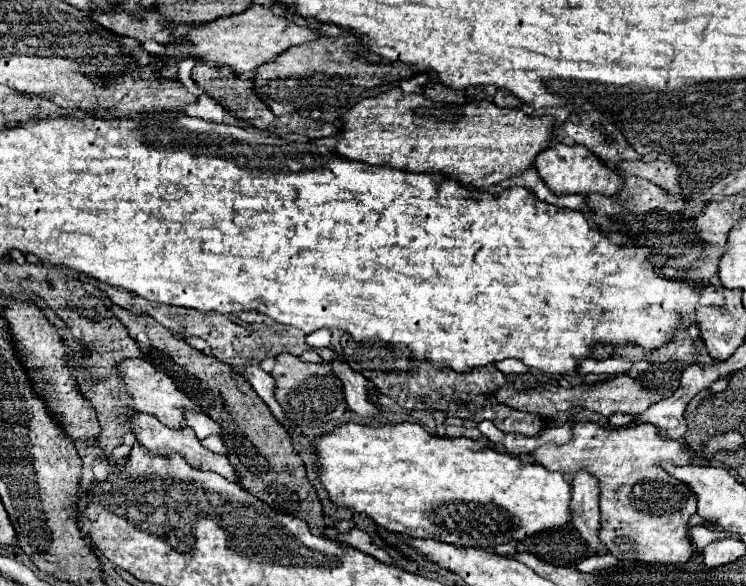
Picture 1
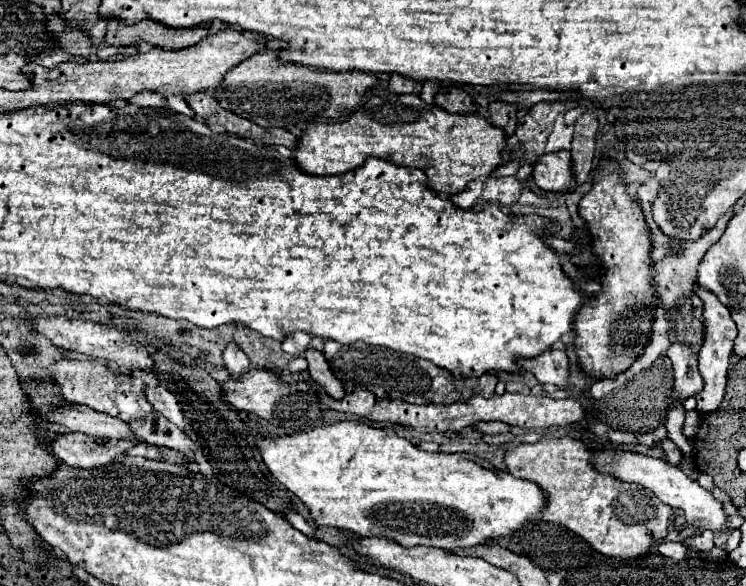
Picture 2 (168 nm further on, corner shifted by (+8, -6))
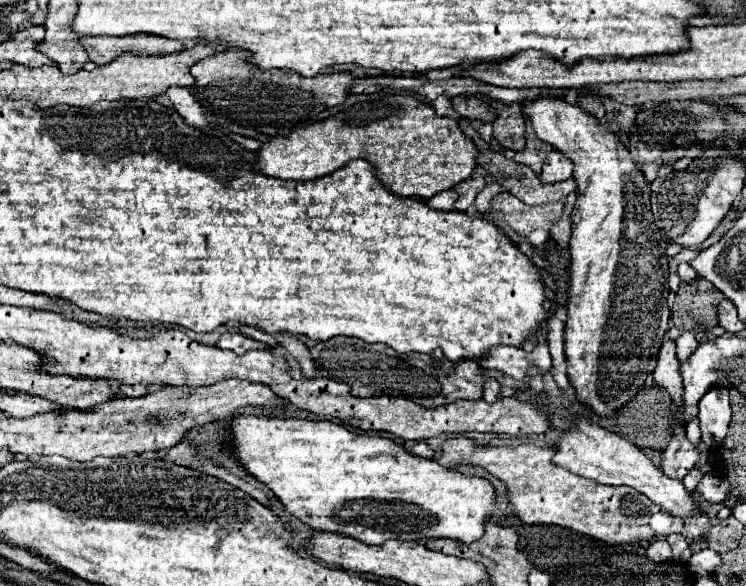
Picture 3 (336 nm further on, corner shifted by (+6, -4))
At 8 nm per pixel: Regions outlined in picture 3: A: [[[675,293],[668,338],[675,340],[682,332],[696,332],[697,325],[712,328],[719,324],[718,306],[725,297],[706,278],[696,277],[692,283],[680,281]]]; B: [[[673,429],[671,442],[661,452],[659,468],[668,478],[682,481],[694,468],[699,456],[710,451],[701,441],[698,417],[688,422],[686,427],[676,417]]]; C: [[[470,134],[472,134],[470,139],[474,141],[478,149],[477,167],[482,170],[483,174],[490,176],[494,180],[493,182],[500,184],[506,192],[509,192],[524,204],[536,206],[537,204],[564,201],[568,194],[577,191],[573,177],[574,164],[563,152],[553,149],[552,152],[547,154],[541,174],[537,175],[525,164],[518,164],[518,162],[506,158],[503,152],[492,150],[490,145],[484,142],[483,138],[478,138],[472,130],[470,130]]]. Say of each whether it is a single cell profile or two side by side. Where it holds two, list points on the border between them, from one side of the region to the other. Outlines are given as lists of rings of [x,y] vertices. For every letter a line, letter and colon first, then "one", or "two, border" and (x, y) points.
A: one
B: two, border (685, 427), (684, 431), (687, 439), (693, 444), (698, 444), (701, 441)
C: two, border (539, 175), (538, 179), (543, 184), (562, 181), (572, 177)

